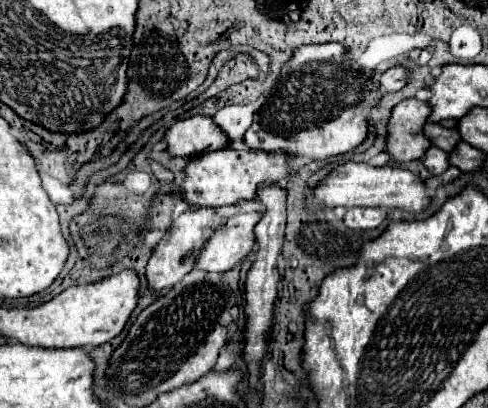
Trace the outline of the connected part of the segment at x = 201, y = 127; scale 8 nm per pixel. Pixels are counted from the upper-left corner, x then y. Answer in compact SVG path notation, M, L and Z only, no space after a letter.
M203 115L175 121L165 131L163 141L167 143L167 153L173 157L193 157L193 153L205 153L209 147L217 151L227 145L223 131L211 121L211 117Z

